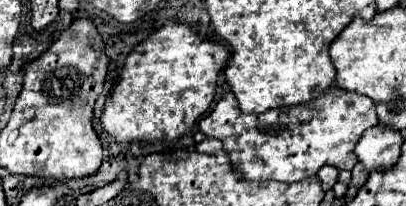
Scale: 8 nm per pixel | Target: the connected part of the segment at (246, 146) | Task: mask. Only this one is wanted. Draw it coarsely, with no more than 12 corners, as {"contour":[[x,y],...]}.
{"contour":[[331,86],[287,122],[229,92],[199,122],[247,182],[351,170],[371,98]]}

